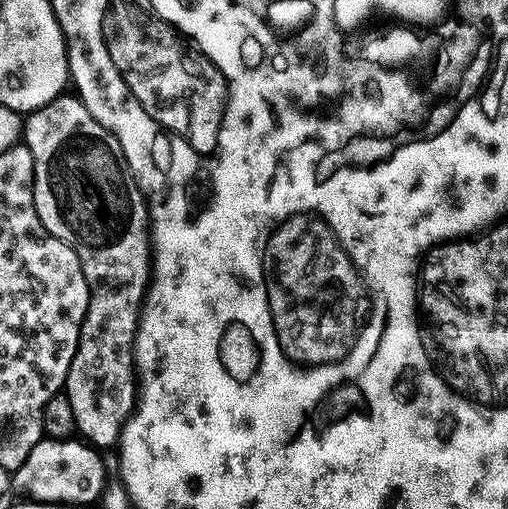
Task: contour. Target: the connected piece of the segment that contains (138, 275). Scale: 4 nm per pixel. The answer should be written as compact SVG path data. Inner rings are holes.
M32 112L27 113L22 124L22 140L30 150L34 162L32 197L34 206L38 210L38 218L42 226L46 226L50 234L54 234L54 238L66 242L66 246L70 246L70 250L78 254L82 274L86 278L88 309L80 327L78 350L74 354L74 362L70 362L63 391L70 398L70 406L74 409L77 433L89 445L105 450L104 448L110 447L111 444L113 447L119 441L124 421L132 415L138 400L134 345L138 313L150 279L148 205L144 203L140 188L137 185L126 186L116 168L114 154L122 152L118 138L114 138L114 134L106 131L93 116L35 116ZM84 244L114 244L114 246L92 252L92 248Z

